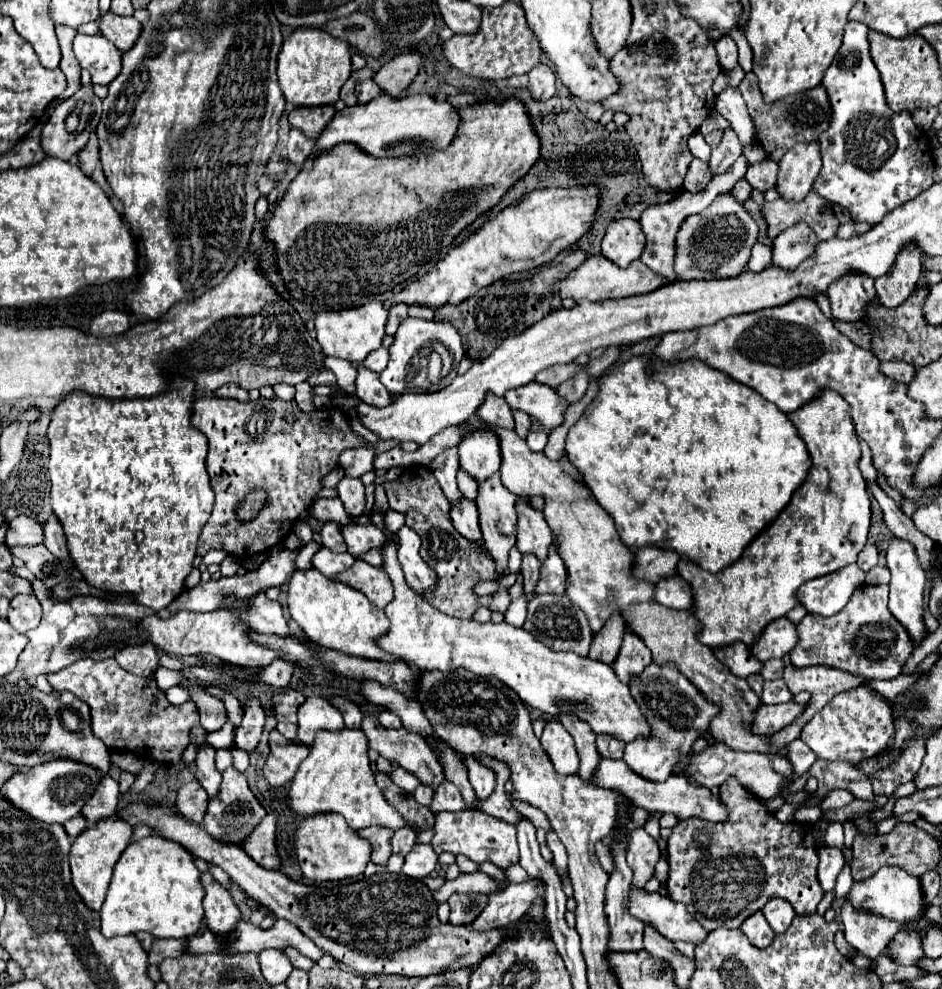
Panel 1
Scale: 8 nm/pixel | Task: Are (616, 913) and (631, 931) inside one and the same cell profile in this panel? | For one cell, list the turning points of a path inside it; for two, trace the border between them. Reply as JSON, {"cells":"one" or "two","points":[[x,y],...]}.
{"cells":"one","points":[[623,924]]}

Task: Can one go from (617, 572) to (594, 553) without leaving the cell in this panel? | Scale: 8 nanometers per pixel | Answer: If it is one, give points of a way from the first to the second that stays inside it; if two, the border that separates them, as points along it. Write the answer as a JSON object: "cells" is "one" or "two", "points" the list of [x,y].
{"cells":"one","points":[[614,582]]}

